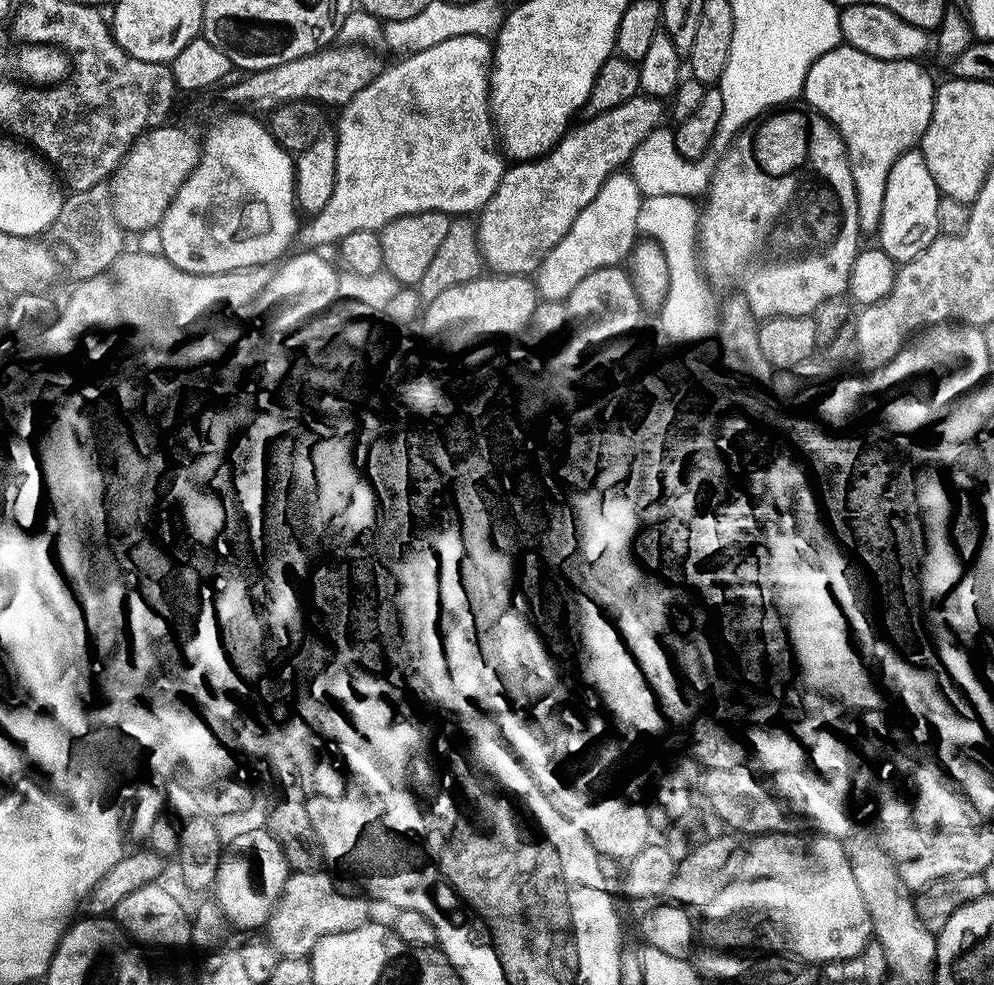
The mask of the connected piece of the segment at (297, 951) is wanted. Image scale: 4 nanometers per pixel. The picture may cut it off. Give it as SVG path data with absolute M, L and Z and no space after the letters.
M292 872L289 875L266 925L266 938L281 958L311 957L314 946L328 934L358 930L358 926L369 923L369 901L363 895L347 896L326 872Z

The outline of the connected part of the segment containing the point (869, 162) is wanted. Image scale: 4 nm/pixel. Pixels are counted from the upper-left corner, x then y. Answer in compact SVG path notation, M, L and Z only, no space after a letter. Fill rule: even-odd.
M841 43L840 47L822 54L806 74L802 100L809 108L822 114L844 139L850 162L850 174L854 178L854 190L858 198L858 226L861 233L879 233L882 222L882 201L886 198L886 178L902 153L919 145L926 126L930 126L930 114L934 110L937 85L932 76L915 59L886 61L871 57Z

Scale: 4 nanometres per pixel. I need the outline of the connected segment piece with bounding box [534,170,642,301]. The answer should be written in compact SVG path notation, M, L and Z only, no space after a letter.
M627 171L612 173L608 181L598 190L594 202L574 218L574 226L566 230L562 242L546 254L540 267L534 273L534 283L540 300L563 300L594 270L614 268L623 265L631 257L638 243L638 214L642 197L638 186Z

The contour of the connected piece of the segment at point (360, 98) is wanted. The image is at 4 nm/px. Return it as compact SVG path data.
M477 35L454 36L435 43L430 48L422 49L414 53L409 53L406 57L390 68L386 69L380 76L374 76L369 84L362 91L357 92L352 97L349 104L343 107L343 112L336 130L336 160L335 160L335 184L334 193L330 196L330 201L322 210L313 213L297 232L296 244L302 250L320 250L322 246L337 245L340 240L357 230L380 231L393 221L394 218L405 216L408 213L420 212L444 212L449 216L469 215L479 213L484 208L486 202L497 189L498 182L506 167L505 157L498 149L498 136L494 117L491 112L491 64L494 48L491 41Z

